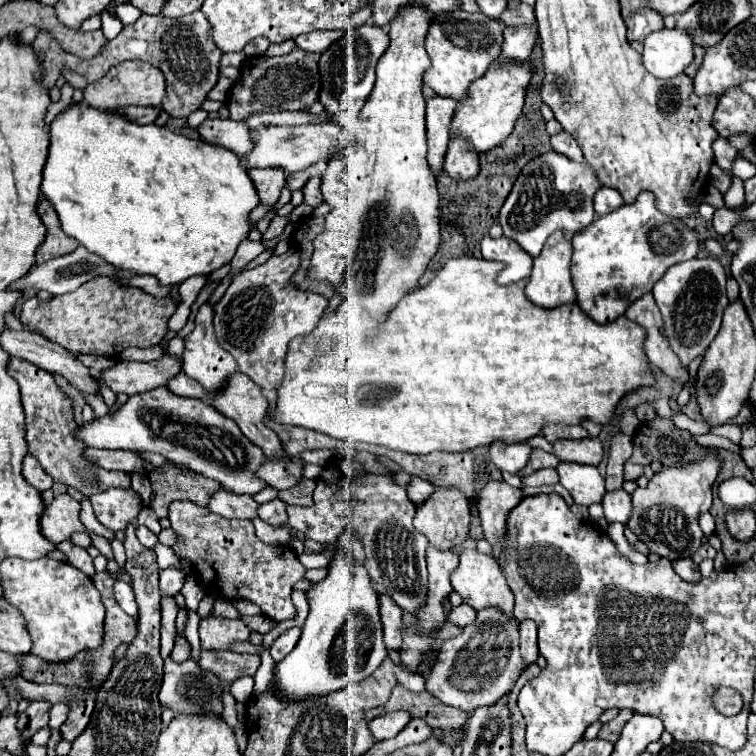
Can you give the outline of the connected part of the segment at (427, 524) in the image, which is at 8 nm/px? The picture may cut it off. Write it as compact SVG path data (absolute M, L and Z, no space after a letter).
M438 488L422 506L416 508L414 528L438 550L460 546L470 532L468 500L456 488Z

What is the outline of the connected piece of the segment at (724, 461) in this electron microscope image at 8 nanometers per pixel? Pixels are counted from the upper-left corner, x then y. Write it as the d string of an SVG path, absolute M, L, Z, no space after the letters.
M718 448L716 454L720 456L720 474L718 474L718 478L716 478L714 492L716 492L716 488L718 488L718 484L720 484L722 480L728 480L728 478L732 478L732 476L742 476L742 478L746 478L746 480L754 480L752 470L744 464L742 456L738 456L738 454L730 452L730 450L722 450L722 448Z

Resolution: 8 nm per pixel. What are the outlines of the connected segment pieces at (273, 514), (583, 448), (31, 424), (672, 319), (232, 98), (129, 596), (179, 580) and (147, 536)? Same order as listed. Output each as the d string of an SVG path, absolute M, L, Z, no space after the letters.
M274 498L272 502L266 502L266 504L260 504L258 506L258 516L272 524L272 526L280 526L280 524L286 524L286 504L278 498Z
M582 438L582 440L558 440L554 442L554 452L562 462L580 462L598 466L604 456L604 444L600 438Z
M10 358L8 360L8 374L18 382L22 392L22 404L26 412L26 440L28 440L28 452L36 456L36 460L42 464L42 468L54 478L54 482L62 482L66 486L76 488L84 496L94 496L96 492L104 492L106 488L120 486L130 488L130 474L124 472L108 472L104 468L98 468L88 462L84 456L86 444L76 436L78 424L74 420L74 408L72 398L64 394L58 384L54 382L54 376L42 368L38 368L32 362L26 362L22 358Z
M694 258L690 262L678 262L666 270L666 274L656 282L654 290L658 292L658 308L664 318L664 330L670 346L682 364L688 366L696 356L704 354L720 330L722 312L728 306L724 266L718 258Z
M294 48L290 54L276 58L268 58L268 56L248 58L240 68L240 78L236 80L236 84L228 94L230 118L244 120L256 110L270 110L270 112L308 110L318 100L318 92L320 92L318 60L320 54L304 52L300 48Z
M116 580L114 582L114 598L116 598L118 606L126 614L130 614L130 616L136 616L138 614L138 604L136 604L134 592L132 592L132 588L126 582L122 582L122 580Z
M180 568L160 570L160 592L162 596L174 596L180 592L186 574Z
M136 526L136 538L140 540L140 544L142 546L146 546L146 548L154 548L154 544L158 542L158 538L156 538L156 534L152 532L152 530L148 530L146 526Z

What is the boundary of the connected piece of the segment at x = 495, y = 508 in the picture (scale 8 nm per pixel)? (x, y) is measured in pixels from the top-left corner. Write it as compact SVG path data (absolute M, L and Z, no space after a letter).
M488 482L478 494L476 506L482 528L486 532L486 540L494 548L494 558L498 558L502 552L502 540L506 536L506 516L514 506L520 504L522 498L522 490L506 482Z

